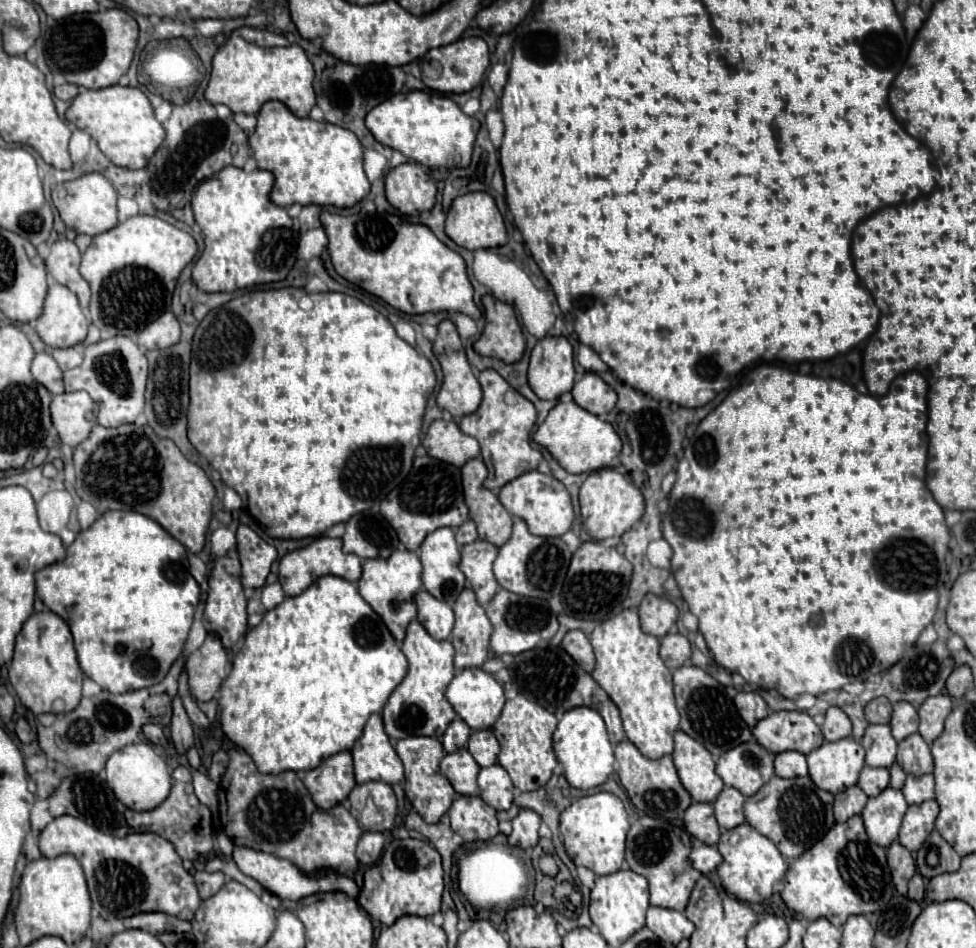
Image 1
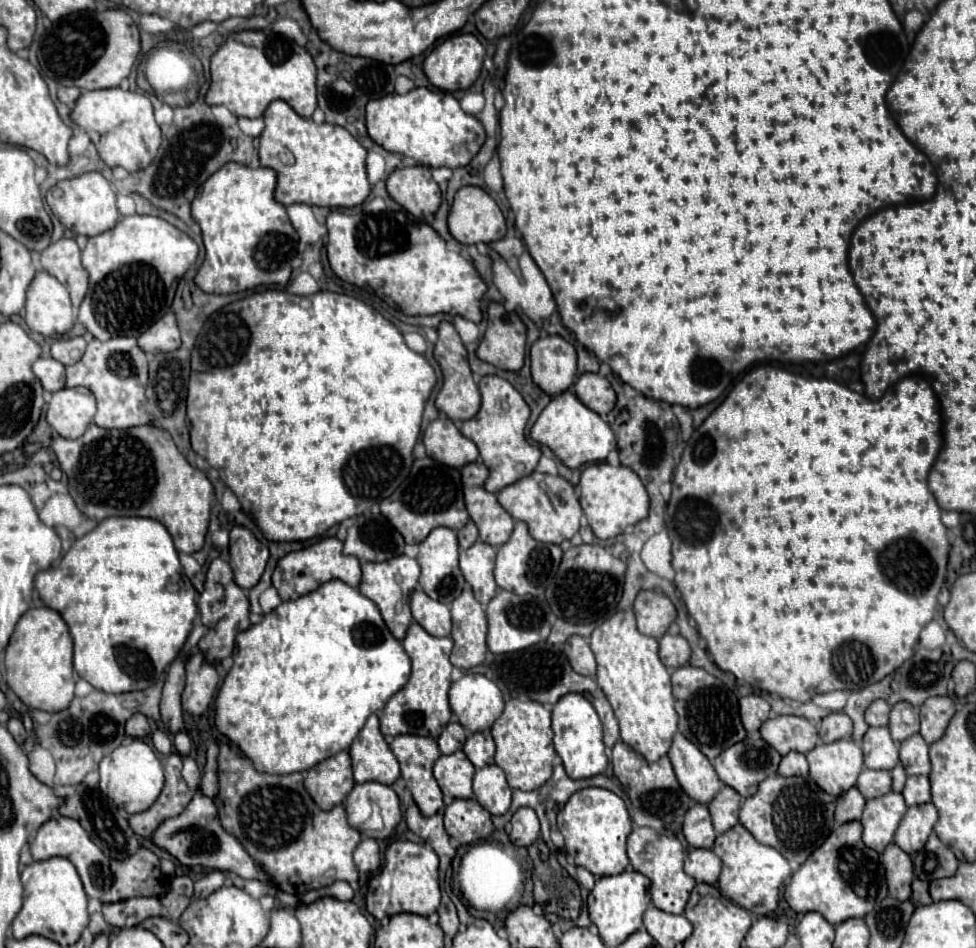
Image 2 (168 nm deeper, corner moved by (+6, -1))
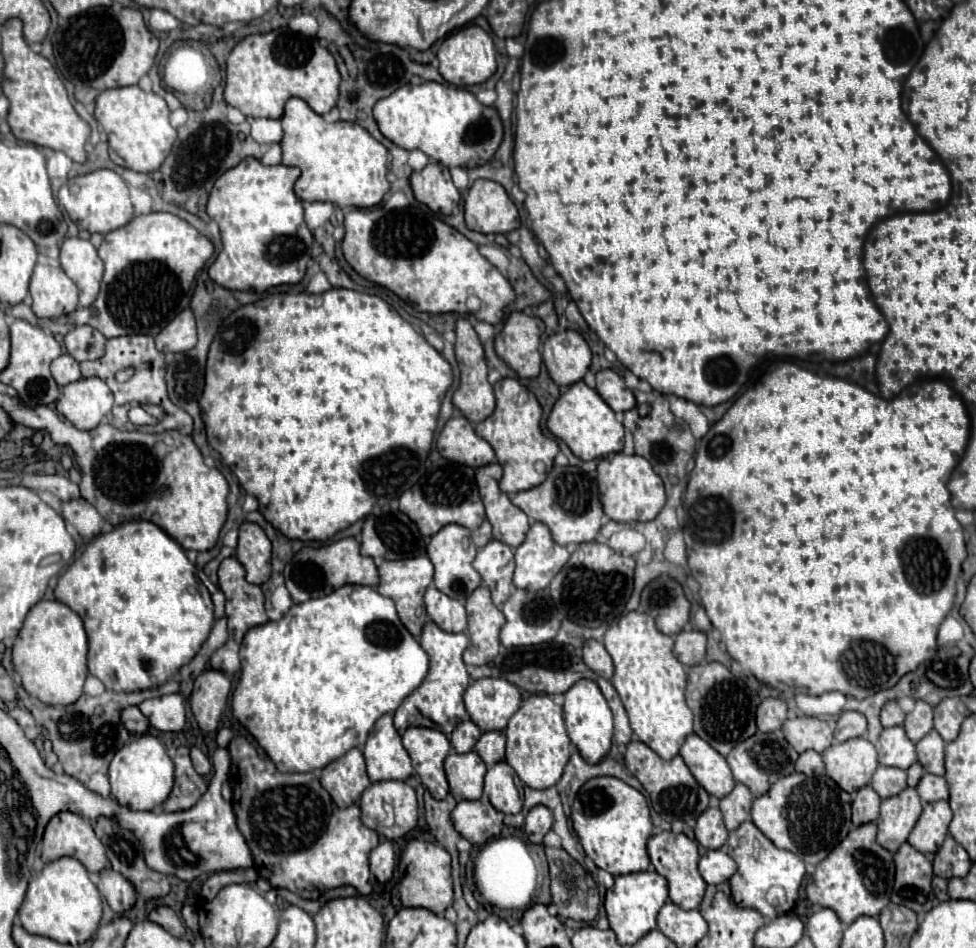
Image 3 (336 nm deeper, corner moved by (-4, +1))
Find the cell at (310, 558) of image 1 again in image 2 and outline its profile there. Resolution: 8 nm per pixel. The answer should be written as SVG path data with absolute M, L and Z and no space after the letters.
M323 538L317 544L303 548L299 552L289 552L277 562L273 572L273 586L277 588L281 600L297 600L319 588L329 580L343 580L345 584L357 588L361 584L361 566L355 556L343 554L343 542L337 538Z

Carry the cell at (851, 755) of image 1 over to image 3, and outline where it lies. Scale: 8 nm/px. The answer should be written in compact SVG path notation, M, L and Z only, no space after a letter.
M869 722L865 736L833 744L825 752L821 752L827 776L833 778L837 786L841 786L849 794L855 794L859 788L867 786L879 764L877 750L867 740L868 724Z

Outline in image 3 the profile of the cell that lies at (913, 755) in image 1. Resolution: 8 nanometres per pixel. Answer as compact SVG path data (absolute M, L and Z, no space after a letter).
M931 730L925 738L921 738L917 744L917 760L919 764L925 768L925 772L931 772L931 774L943 774L945 768L943 768L943 748L945 748L945 742L941 740L941 736Z

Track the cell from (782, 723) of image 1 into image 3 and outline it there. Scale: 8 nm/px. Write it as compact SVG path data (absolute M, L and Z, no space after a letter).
M799 716L799 718L789 718L783 724L783 734L785 740L801 754L805 750L815 750L815 752L823 752L825 748L829 748L835 738L833 732L829 728L827 722L813 718L813 716Z

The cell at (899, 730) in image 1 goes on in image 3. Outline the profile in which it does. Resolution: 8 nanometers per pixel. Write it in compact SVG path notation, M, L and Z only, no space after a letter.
M917 700L915 708L907 714L903 728L911 742L919 742L933 728L933 708L927 702Z

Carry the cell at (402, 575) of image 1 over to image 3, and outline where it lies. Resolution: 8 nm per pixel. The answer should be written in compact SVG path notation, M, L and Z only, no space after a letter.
M417 556L417 558L405 558L405 560L393 560L387 562L383 560L379 566L379 592L383 596L389 596L395 606L397 606L397 614L403 622L403 626L415 636L419 638L423 624L427 622L427 614L425 614L425 606L423 606L423 594L427 590L427 586L433 582L433 564L427 556Z

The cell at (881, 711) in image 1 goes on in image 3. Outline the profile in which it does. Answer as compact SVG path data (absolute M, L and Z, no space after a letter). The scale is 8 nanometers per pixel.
M887 702L883 708L881 708L881 724L887 728L887 726L899 726L903 724L905 720L905 712L899 708L897 702Z

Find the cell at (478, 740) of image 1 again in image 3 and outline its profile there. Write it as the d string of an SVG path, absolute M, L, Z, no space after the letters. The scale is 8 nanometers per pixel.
M483 732L475 744L475 752L483 758L487 766L493 766L505 758L505 734L503 732Z

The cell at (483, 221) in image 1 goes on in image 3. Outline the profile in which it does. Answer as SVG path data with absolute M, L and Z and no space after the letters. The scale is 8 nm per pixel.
M475 180L465 198L465 224L481 234L507 234L519 226L519 212L501 184Z

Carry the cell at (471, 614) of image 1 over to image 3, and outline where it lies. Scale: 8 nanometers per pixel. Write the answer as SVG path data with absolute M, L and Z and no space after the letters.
M479 586L467 598L467 618L469 646L463 652L463 662L471 666L489 664L499 654L499 630L505 624L505 616L491 602L487 586Z

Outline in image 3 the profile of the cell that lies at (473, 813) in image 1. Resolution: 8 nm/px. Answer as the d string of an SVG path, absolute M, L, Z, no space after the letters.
M483 796L479 800L461 800L451 812L455 830L471 844L485 844L503 828L503 814Z

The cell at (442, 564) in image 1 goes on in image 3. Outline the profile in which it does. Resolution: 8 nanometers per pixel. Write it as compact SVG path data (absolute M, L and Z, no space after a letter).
M447 524L447 526L443 526L435 536L431 536L431 542L427 544L427 554L429 554L429 560L431 560L433 566L435 566L435 578L433 578L433 582L435 582L435 586L437 586L443 594L447 594L449 598L459 600L459 602L465 602L465 598L467 598L477 586L487 586L487 584L483 584L483 578L481 583L481 576L479 576L477 570L471 566L471 562L473 562L473 558L475 558L475 554L477 554L477 546L471 542L471 532L469 532L467 528L463 528L463 526L459 526L459 524Z

